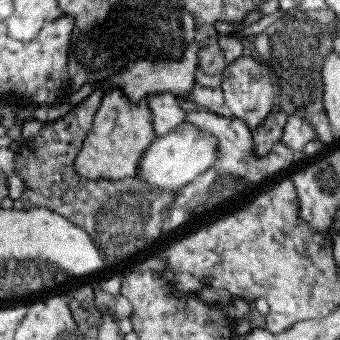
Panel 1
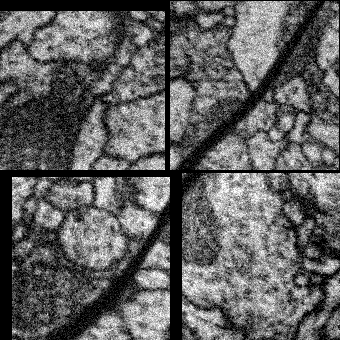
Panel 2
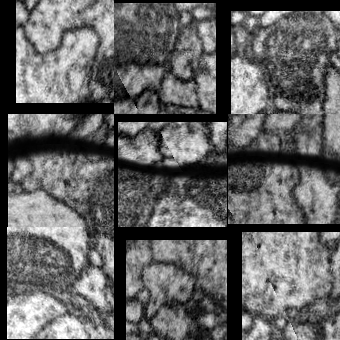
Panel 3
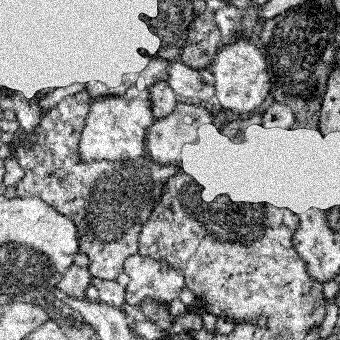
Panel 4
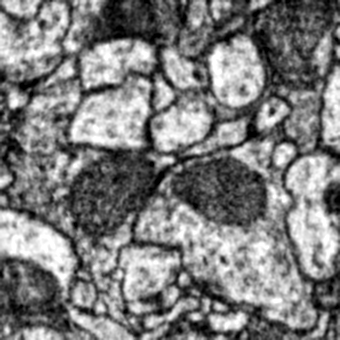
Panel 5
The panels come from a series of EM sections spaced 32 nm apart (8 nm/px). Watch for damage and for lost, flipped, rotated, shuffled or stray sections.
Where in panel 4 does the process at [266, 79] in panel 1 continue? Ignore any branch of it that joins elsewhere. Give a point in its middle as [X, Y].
[243, 82]

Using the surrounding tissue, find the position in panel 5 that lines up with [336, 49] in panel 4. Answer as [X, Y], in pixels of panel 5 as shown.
[329, 34]

